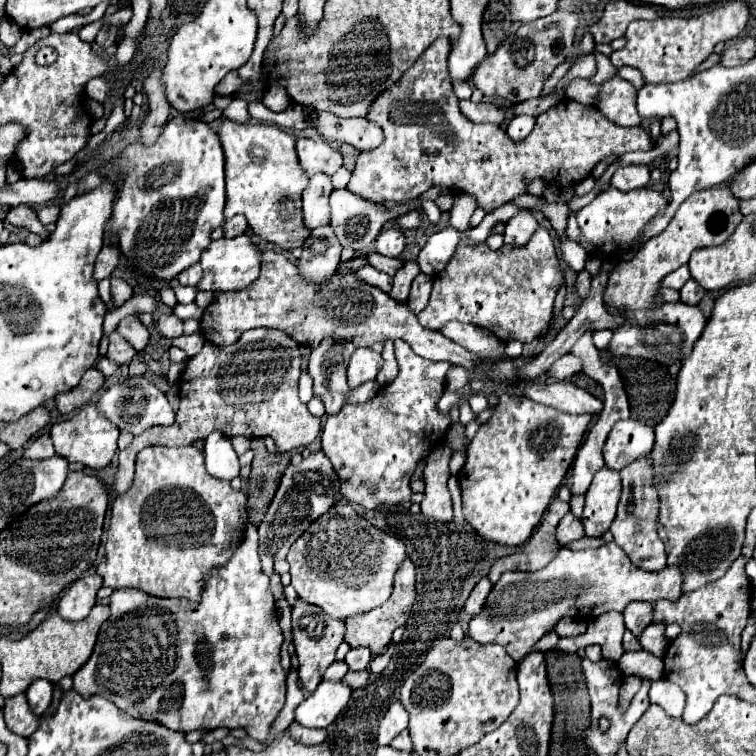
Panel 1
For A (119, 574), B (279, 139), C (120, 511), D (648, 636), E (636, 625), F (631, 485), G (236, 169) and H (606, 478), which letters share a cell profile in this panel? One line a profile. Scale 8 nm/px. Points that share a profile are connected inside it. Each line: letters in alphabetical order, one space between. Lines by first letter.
A C
B G
D
E
F
H

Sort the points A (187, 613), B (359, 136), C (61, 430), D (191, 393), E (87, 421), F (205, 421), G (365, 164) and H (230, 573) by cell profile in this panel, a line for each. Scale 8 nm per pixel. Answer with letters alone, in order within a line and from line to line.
A H
B
C E
D F
G

